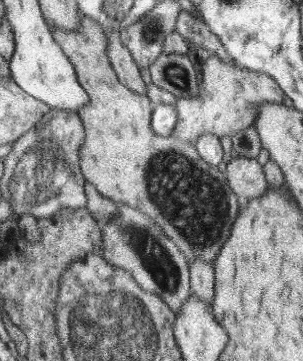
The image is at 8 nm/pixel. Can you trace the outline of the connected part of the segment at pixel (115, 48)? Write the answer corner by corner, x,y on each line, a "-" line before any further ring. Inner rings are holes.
111,28
108,36
108,53
116,75
128,88
139,94
145,94
145,85
141,79
140,67
132,58
131,52
121,42
120,30

